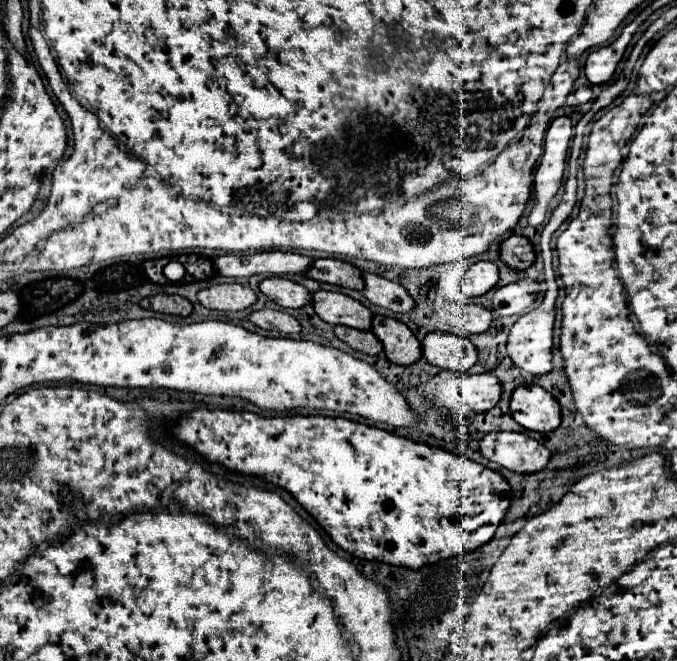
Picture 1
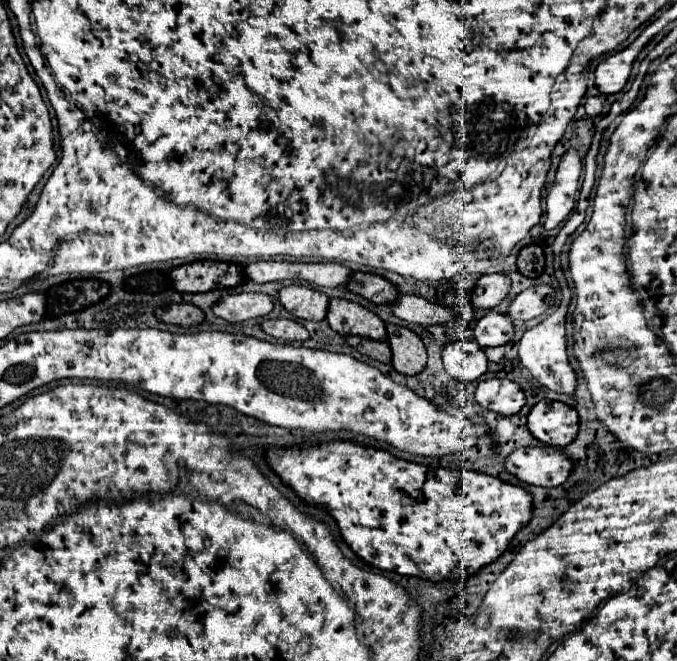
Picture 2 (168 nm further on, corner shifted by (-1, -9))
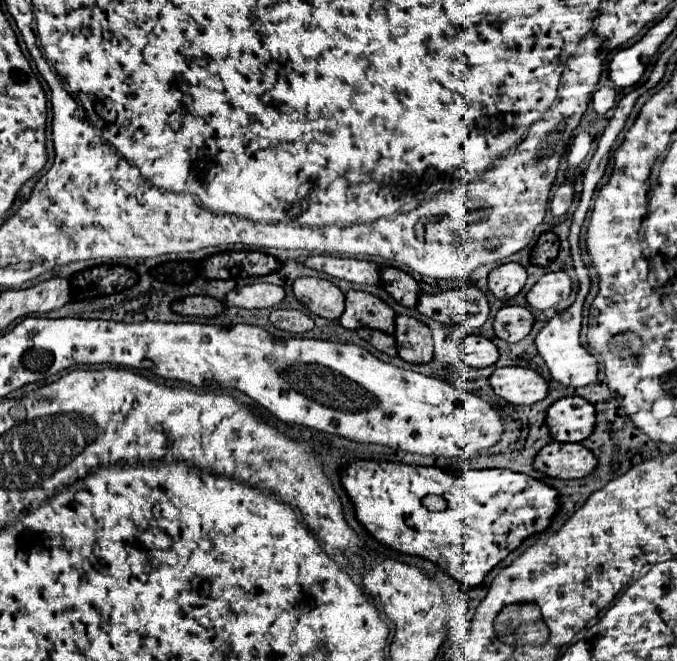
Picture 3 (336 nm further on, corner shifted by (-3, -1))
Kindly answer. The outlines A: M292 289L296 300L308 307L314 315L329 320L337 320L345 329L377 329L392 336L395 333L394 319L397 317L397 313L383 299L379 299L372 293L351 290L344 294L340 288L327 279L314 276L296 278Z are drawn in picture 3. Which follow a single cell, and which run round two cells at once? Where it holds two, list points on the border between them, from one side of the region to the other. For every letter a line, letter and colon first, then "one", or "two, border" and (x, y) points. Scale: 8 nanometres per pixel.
A: two, border (345, 294), (344, 307), (338, 320)

